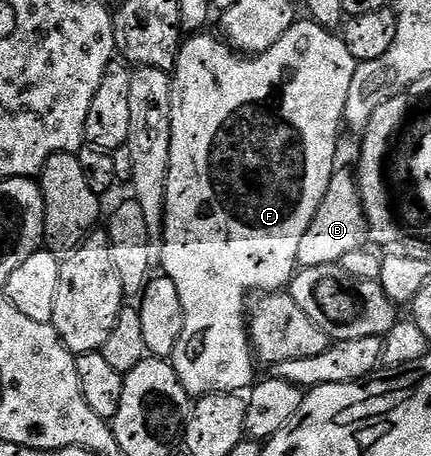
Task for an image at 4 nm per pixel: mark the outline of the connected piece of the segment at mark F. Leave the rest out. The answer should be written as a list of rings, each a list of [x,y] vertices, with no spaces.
[[[296,21],[288,31],[283,34],[281,41],[277,41],[277,45],[273,45],[273,49],[269,49],[260,55],[252,55],[244,57],[240,52],[232,49],[218,34],[207,35],[208,33],[195,33],[190,37],[182,40],[179,48],[179,56],[175,62],[175,70],[171,75],[171,148],[169,149],[169,177],[167,178],[167,188],[165,189],[165,213],[163,214],[163,238],[161,246],[157,251],[157,263],[163,266],[162,274],[166,278],[173,281],[173,285],[177,285],[177,294],[181,296],[181,309],[185,309],[185,325],[181,329],[181,341],[177,341],[177,349],[172,353],[169,360],[174,367],[177,377],[181,381],[181,385],[192,397],[202,397],[205,395],[216,395],[217,393],[225,393],[233,395],[243,393],[248,390],[256,382],[255,367],[257,368],[257,360],[253,350],[253,344],[249,334],[249,303],[247,307],[247,298],[254,291],[258,293],[279,293],[290,284],[295,277],[295,272],[299,267],[299,258],[297,257],[297,248],[301,245],[301,237],[305,237],[305,229],[309,229],[309,225],[313,221],[313,217],[317,213],[317,209],[321,205],[321,201],[325,197],[325,189],[329,189],[329,181],[333,177],[333,173],[337,170],[335,163],[335,154],[339,151],[339,127],[343,123],[343,110],[345,109],[345,97],[349,97],[349,81],[355,72],[357,61],[353,57],[353,53],[349,53],[349,49],[345,49],[345,41],[334,30],[323,27],[314,21]]]

